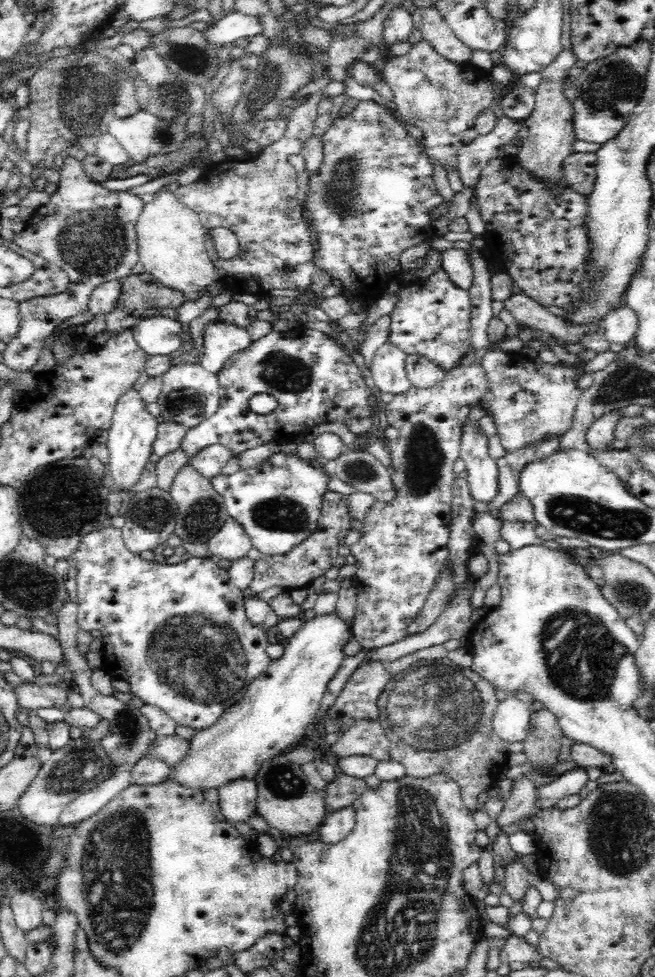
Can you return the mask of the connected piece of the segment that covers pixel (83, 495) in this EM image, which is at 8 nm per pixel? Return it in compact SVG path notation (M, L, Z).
M82 455L76 458L62 459L39 466L32 471L19 490L19 519L23 536L37 540L46 551L46 555L57 560L66 559L76 552L82 538L98 522L109 517L107 496L111 493L102 485Z

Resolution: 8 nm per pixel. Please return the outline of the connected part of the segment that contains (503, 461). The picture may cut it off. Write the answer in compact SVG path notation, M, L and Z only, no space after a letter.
M548 436L546 440L540 440L536 444L528 444L526 448L516 448L514 452L506 452L496 462L499 468L498 492L496 496L487 504L489 513L496 519L500 519L500 509L512 500L519 491L520 470L528 466L530 462L542 460L544 456L559 450L559 440L561 436Z

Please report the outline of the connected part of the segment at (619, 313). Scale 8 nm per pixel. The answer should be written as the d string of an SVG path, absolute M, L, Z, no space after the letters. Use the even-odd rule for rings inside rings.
M627 306L610 311L602 320L603 336L608 343L626 345L635 338L639 323L637 314Z

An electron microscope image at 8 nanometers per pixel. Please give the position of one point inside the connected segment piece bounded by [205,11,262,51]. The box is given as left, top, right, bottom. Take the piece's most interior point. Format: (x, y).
(234, 25)

